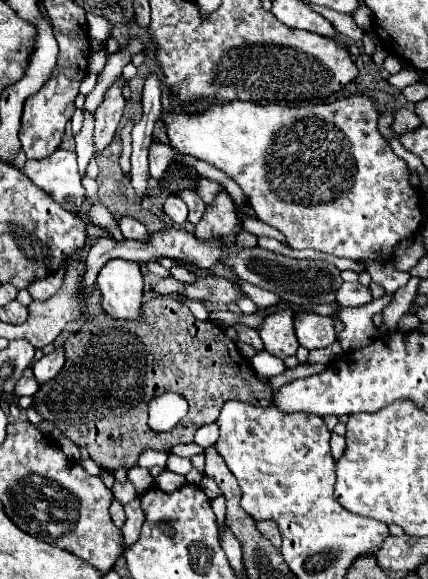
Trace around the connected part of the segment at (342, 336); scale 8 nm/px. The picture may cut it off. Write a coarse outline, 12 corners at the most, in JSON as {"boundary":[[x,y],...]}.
{"boundary":[[385,294],[367,306],[341,308],[343,352],[359,350],[377,336],[373,314],[393,300]]}

